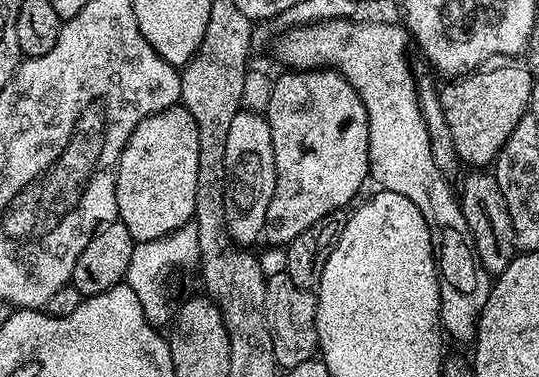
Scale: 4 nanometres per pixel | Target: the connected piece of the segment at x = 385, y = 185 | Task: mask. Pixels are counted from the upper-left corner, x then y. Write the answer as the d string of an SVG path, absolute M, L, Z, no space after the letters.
M330 19L329 21L321 21L320 23L306 23L304 27L292 27L278 36L279 44L275 47L275 55L284 64L287 69L297 71L309 71L312 69L330 69L338 71L341 77L345 77L349 81L349 85L353 85L353 89L357 93L357 97L361 97L361 101L367 110L369 117L369 175L372 180L379 182L378 186L384 191L392 191L393 193L401 193L401 197L409 197L409 201L413 201L413 205L417 205L417 209L421 209L421 217L425 217L425 225L429 229L429 237L431 238L431 248L435 254L435 266L439 268L439 321L448 336L451 335L459 343L470 344L475 337L475 329L479 322L479 314L485 305L485 301L491 292L492 276L487 274L486 269L481 265L481 257L477 257L477 245L473 241L473 233L469 233L469 221L465 221L465 213L463 206L457 198L456 188L441 173L441 169L437 169L437 161L433 161L433 152L429 149L429 129L425 129L425 117L421 117L421 109L419 108L419 89L417 86L416 72L411 72L411 63L407 60L407 43L409 47L409 35L402 26L399 27L395 23L355 23L351 19Z

